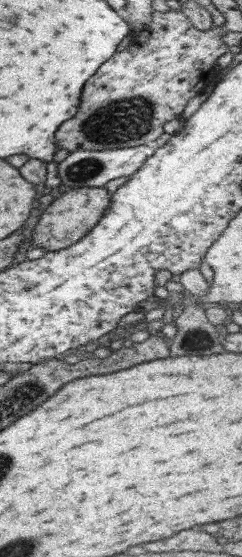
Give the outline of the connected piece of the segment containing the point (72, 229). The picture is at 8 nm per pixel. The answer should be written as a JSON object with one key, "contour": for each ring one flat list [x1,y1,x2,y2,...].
{"contour":[[97,187,71,188,63,194,56,195,56,199,46,206,46,211,34,225,32,231,34,247,43,248,45,252,60,251,78,242,98,224,110,203,110,198,110,193,104,188]]}

